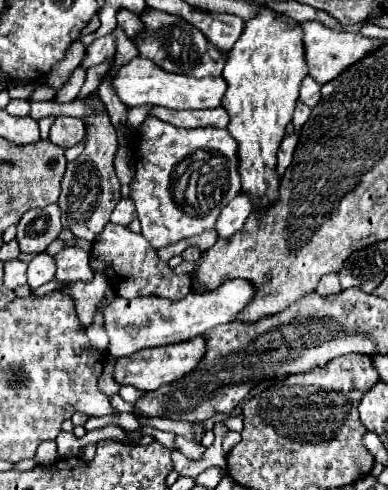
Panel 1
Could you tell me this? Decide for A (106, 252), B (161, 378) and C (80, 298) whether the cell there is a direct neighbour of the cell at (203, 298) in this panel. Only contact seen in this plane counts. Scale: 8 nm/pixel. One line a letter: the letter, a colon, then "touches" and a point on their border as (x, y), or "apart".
A: touches (154, 295)
B: touches (160, 345)
C: touches (98, 303)

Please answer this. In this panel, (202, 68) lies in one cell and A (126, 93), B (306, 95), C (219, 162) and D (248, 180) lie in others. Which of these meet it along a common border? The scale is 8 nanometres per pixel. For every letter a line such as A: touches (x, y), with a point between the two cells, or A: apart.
A: touches (175, 73)
B: apart
C: apart
D: touches (224, 64)

